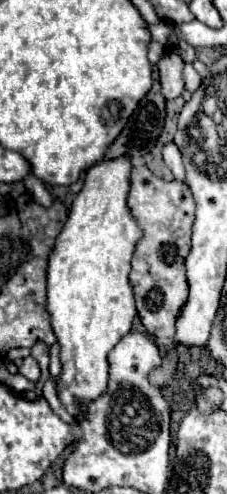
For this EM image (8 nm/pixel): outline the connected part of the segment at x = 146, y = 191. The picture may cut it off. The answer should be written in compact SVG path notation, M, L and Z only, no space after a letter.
M133 166L129 178L127 206L143 230L143 238L133 252L133 268L129 284L135 292L135 306L145 330L163 340L173 338L177 314L189 296L185 278L185 258L191 250L191 226L195 218L195 200L181 180L165 182L155 176L147 166Z

